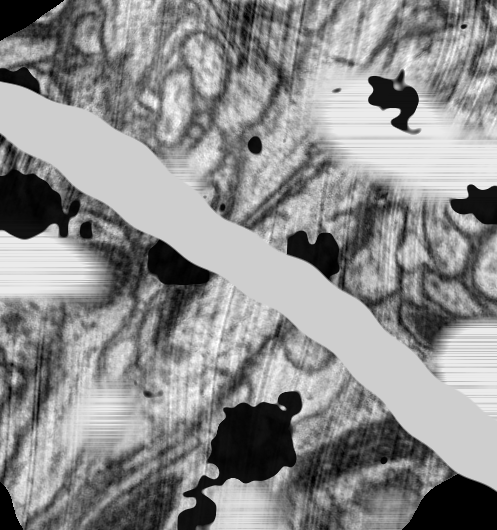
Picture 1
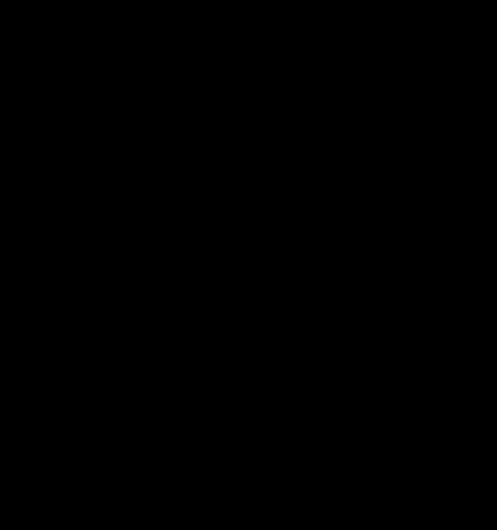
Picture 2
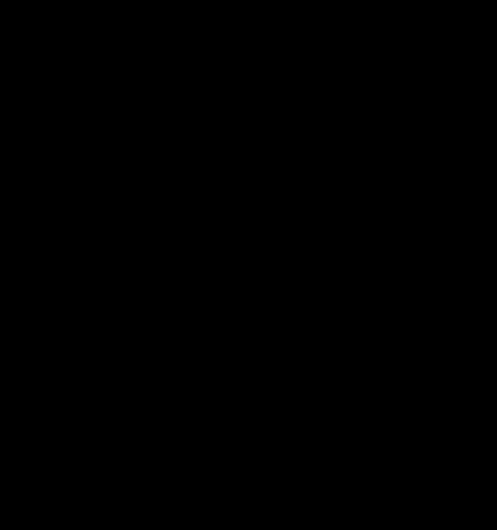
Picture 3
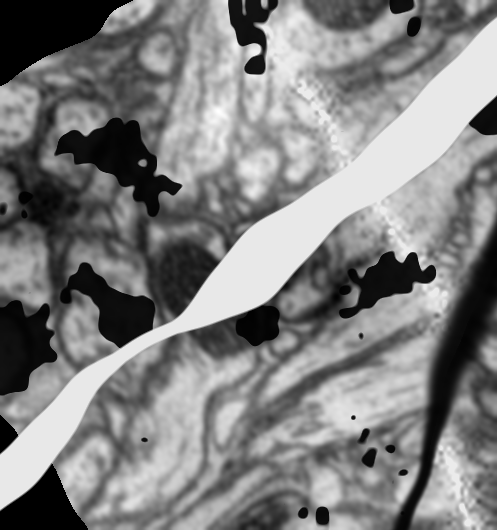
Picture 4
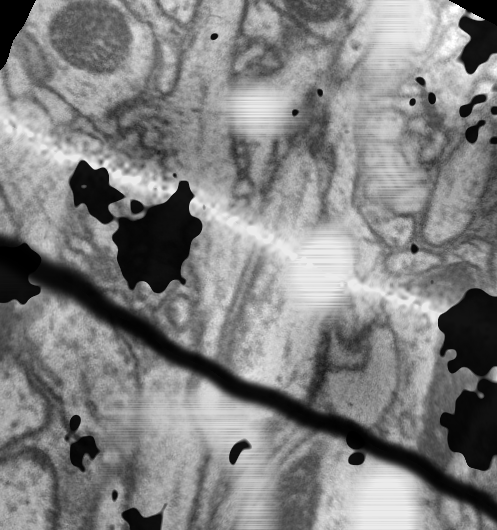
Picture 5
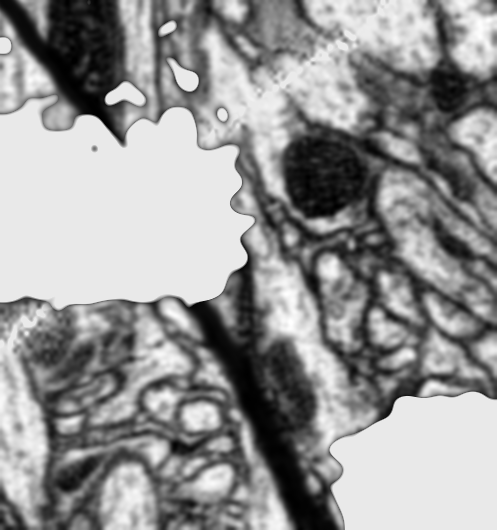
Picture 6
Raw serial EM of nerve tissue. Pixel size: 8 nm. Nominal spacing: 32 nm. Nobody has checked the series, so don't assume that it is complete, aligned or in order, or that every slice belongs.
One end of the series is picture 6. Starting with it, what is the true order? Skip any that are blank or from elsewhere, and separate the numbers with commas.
6, 4, 5, 1

